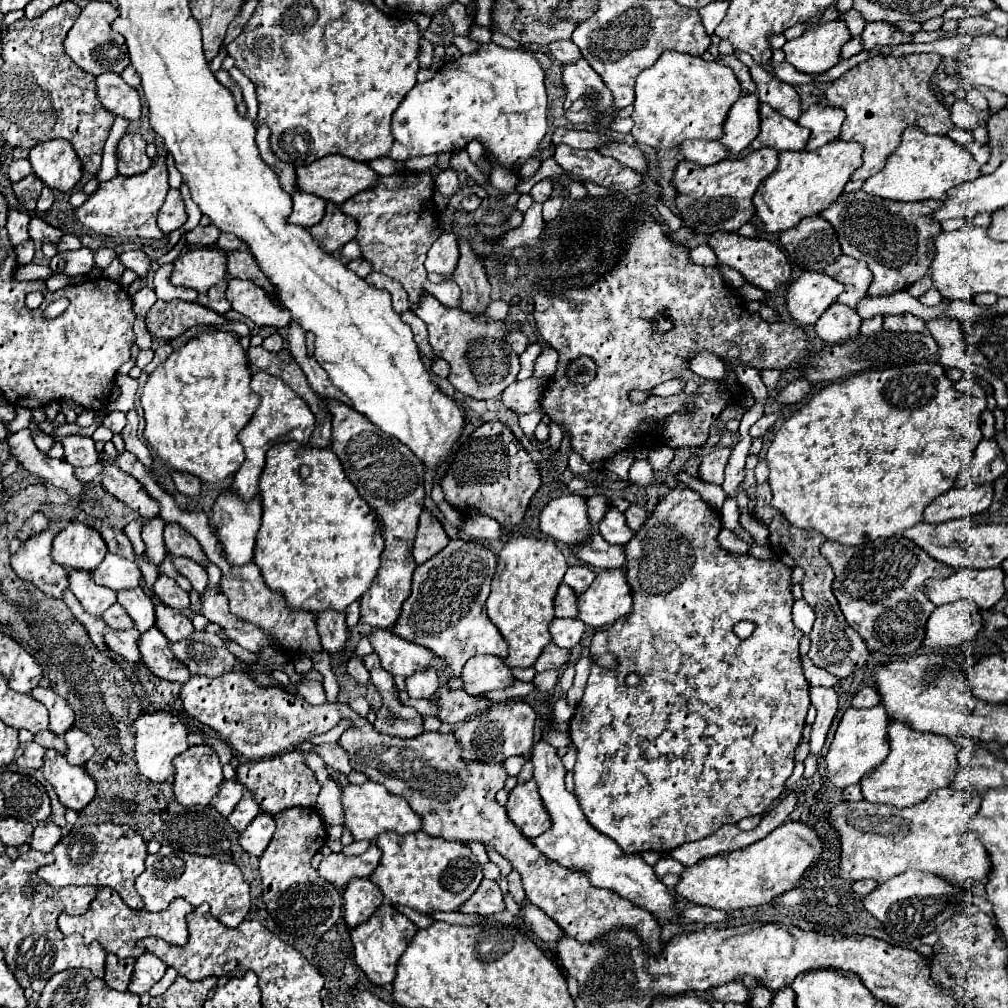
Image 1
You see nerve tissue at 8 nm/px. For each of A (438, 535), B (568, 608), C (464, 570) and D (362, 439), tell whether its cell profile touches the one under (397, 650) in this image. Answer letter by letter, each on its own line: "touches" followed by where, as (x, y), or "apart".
A: apart
B: apart
C: touches (422, 646)
D: touches (381, 628)

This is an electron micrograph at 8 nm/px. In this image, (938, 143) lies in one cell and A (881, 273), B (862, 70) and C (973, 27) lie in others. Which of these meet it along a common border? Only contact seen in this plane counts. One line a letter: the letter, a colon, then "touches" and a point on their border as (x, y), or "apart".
A: touches (899, 200)
B: touches (899, 145)
C: apart

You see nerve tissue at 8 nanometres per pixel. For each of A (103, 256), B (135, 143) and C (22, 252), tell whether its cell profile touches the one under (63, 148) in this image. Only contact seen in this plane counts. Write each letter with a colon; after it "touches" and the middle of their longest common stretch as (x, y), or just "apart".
A: apart
B: apart
C: apart

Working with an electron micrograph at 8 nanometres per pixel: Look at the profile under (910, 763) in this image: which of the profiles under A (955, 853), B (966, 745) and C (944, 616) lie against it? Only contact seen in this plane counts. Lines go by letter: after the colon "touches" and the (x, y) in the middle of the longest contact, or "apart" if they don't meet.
A: touches (906, 806)
B: touches (957, 753)
C: apart

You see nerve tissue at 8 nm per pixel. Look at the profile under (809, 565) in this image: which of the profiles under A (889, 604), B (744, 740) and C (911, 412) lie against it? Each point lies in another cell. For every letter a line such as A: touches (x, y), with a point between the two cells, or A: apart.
A: touches (837, 599)
B: touches (783, 563)
C: touches (802, 528)

